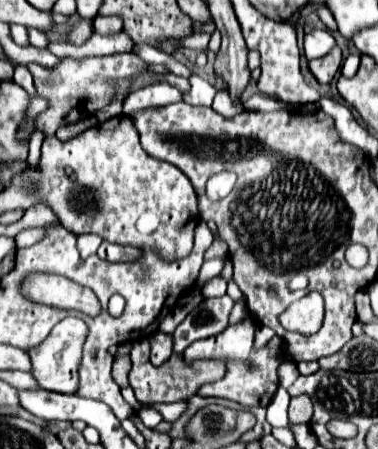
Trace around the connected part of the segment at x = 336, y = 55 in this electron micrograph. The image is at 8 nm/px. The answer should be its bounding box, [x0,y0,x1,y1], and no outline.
[308,45,342,83]

